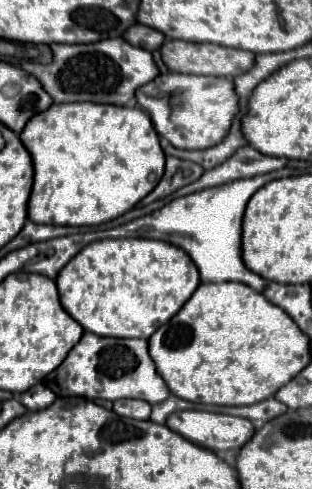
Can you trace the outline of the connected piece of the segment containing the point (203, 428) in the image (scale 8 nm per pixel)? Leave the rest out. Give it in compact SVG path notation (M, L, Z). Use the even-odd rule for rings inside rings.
M203 410L173 412L167 418L167 426L187 440L213 452L241 448L255 434L255 426L247 418Z

